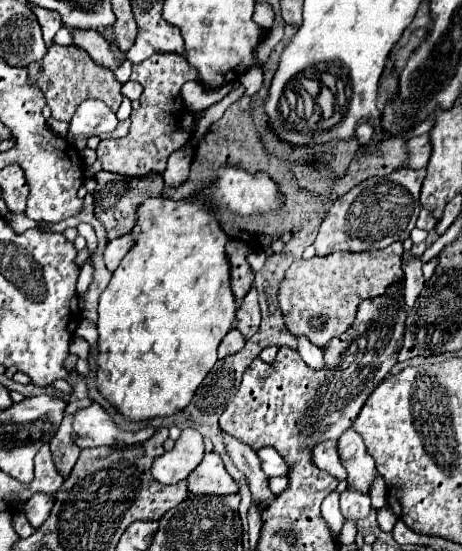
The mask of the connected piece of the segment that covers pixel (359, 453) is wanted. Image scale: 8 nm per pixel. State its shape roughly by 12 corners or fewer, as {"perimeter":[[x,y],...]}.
{"perimeter":[[359,434],[339,438],[339,456],[349,472],[349,490],[369,494],[375,460]]}

